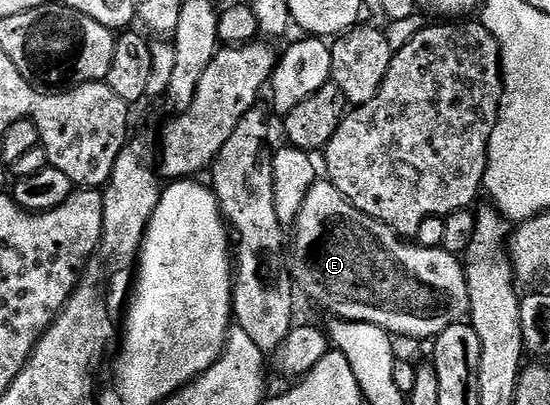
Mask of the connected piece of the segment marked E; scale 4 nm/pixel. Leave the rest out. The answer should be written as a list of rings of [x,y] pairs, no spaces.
[[[328,181],[314,183],[304,198],[299,217],[288,243],[288,270],[297,286],[331,316],[352,322],[370,322],[392,335],[433,340],[453,323],[463,322],[470,313],[466,268],[459,256],[440,247],[419,247],[407,241],[388,225],[360,213]]]

